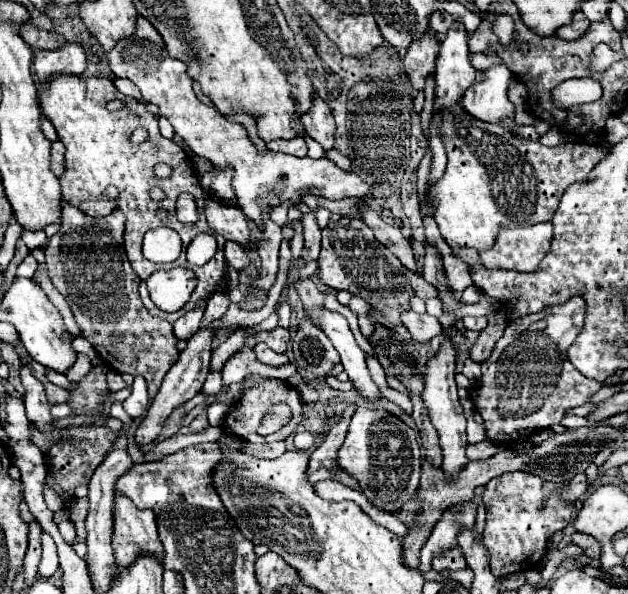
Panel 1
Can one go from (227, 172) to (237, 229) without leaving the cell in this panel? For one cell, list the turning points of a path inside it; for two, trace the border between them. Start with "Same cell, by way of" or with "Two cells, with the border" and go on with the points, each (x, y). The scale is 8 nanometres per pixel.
Two cells, with the border (205, 193), (211, 195), (211, 198), (218, 198), (220, 201), (225, 202), (227, 206), (237, 206)

